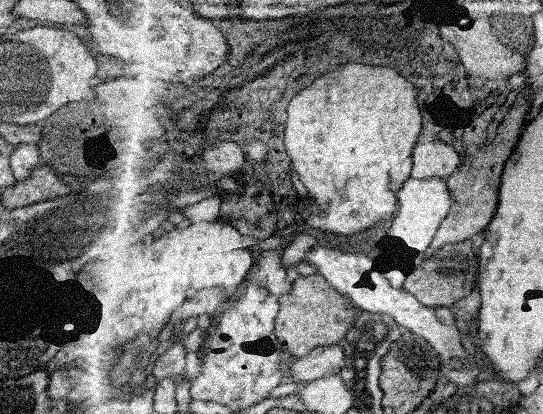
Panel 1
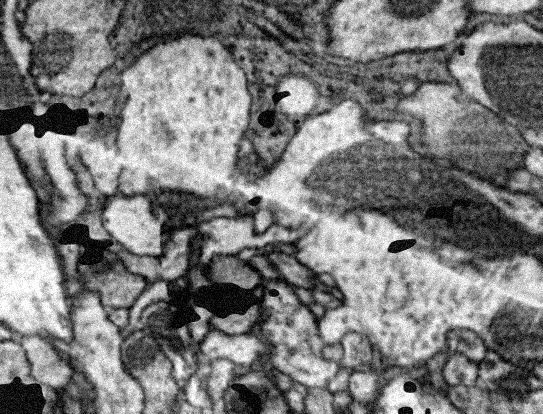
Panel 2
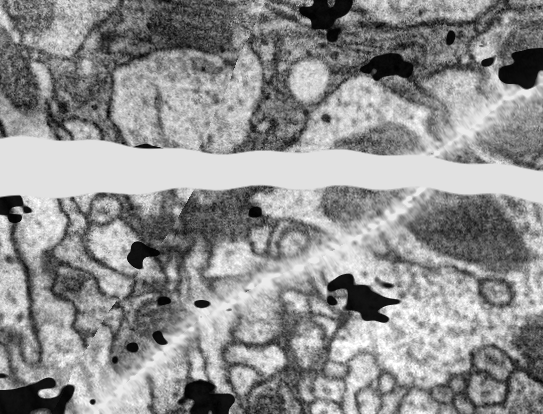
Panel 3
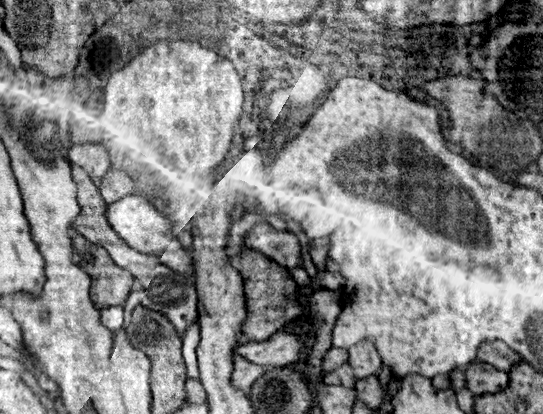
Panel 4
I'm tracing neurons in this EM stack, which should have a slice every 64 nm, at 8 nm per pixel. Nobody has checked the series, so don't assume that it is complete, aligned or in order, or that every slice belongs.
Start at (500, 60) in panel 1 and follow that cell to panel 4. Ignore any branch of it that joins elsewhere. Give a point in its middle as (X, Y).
(52, 7)

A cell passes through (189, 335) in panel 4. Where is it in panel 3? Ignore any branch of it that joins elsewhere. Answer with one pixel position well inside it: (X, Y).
(197, 361)

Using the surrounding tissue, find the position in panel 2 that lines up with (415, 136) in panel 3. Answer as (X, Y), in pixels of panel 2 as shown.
(404, 145)

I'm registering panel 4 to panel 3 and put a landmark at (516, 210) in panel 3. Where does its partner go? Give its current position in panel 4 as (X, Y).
(497, 200)

